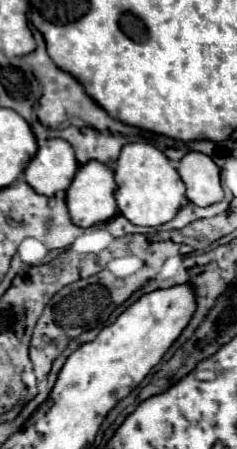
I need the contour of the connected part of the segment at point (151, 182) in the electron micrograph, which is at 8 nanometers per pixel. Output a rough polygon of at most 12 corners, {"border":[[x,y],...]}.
{"border":[[151,144],[121,150],[119,212],[137,226],[169,222],[185,202],[171,160]]}

